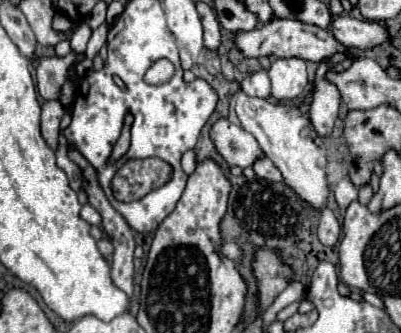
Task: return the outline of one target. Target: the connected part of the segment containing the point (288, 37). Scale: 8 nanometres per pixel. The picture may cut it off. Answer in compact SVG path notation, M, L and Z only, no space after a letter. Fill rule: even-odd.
M270 20L268 24L264 24L260 30L250 30L250 32L238 32L236 34L236 46L240 48L240 52L248 58L260 58L260 56L278 56L278 58L302 58L306 62L316 62L322 64L326 60L330 60L334 54L342 52L346 54L346 58L354 56L350 54L350 50L346 46L342 46L328 30L300 22L300 20Z

